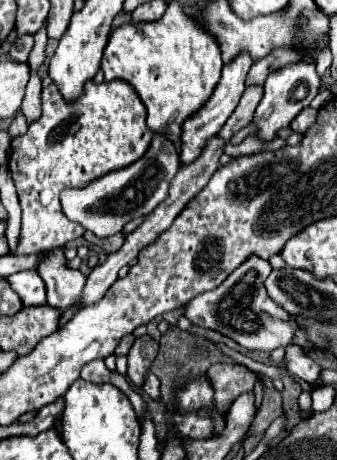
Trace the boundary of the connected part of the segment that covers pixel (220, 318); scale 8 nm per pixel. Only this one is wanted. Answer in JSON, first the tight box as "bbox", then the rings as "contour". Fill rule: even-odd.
{"bbox":[185,254,301,352],"contour":[[[253,254],[237,270],[233,270],[221,286],[193,298],[185,306],[185,316],[197,326],[205,326],[229,336],[247,350],[271,352],[275,348],[285,348],[293,342],[293,334],[301,326],[297,318],[293,318],[287,310],[277,306],[267,296],[263,282],[269,274],[271,274],[269,260],[263,260]]]}

